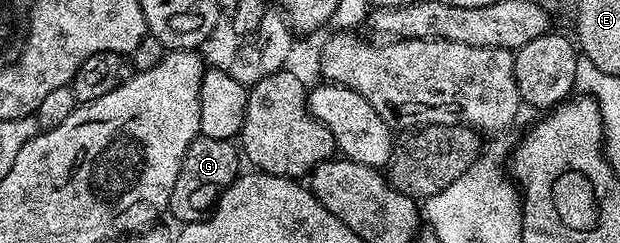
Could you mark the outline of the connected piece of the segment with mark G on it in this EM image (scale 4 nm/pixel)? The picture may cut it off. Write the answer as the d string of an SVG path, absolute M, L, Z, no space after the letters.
M202 136L194 138L185 152L181 172L177 172L177 184L173 184L173 192L169 196L169 214L179 224L203 221L219 203L219 197L239 177L239 158L241 162L241 154L234 141L213 140Z

